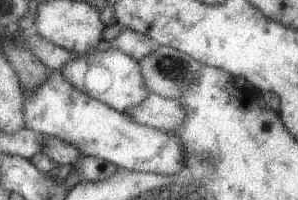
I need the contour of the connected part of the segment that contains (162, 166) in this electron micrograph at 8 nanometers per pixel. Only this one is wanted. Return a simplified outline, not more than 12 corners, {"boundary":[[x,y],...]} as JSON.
{"boundary":[[59,71],[24,126],[134,172],[178,175],[175,132],[136,123]]}

